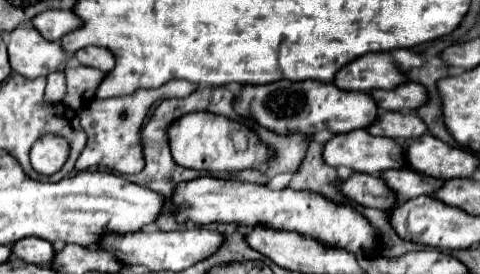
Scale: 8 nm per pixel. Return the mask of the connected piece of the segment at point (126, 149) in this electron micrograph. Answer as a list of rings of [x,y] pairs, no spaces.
[[[169,81],[165,85],[161,85],[159,89],[139,89],[131,95],[125,97],[113,97],[113,99],[95,99],[91,101],[91,105],[83,107],[79,111],[79,119],[81,119],[81,127],[85,129],[89,141],[87,147],[83,149],[83,153],[79,155],[75,169],[83,171],[83,169],[91,169],[97,165],[105,165],[117,173],[123,175],[135,175],[143,171],[143,163],[145,157],[141,153],[141,125],[151,109],[151,105],[159,99],[167,99],[167,97],[185,97],[195,89],[193,83],[187,81]]]

